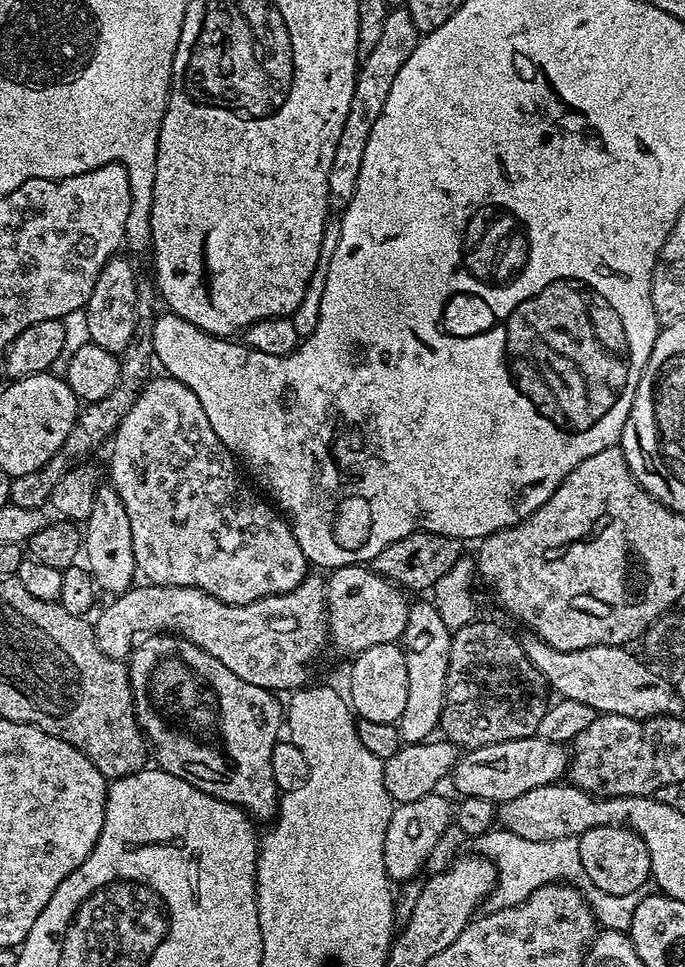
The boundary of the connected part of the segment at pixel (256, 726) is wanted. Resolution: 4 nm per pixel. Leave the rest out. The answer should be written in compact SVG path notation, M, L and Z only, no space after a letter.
M157 634L149 636L147 640L141 640L132 649L127 665L128 677L132 683L132 701L136 704L136 721L140 723L140 729L144 731L151 751L154 753L155 763L159 768L166 774L174 774L174 778L182 778L186 782L190 782L190 786L194 786L214 798L243 808L253 821L271 821L278 811L278 789L274 782L274 770L270 767L270 754L274 754L274 746L281 739L282 721L286 716L281 701L280 704L276 701L279 700L277 693L269 692L262 686L250 686L250 682L242 682L242 678L238 678L238 674L234 674L227 666L222 666L222 662L218 662L218 658L214 658L214 654L206 654L206 650L194 646L194 642L175 634Z

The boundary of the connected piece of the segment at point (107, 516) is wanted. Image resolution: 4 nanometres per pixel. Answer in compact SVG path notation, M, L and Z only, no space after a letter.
M111 486L96 489L96 501L86 522L86 539L82 544L82 552L85 557L88 555L86 567L92 573L97 589L104 591L105 588L111 594L121 594L133 587L132 575L135 577L138 569L134 558L134 538L130 538L130 517L126 514L122 498Z

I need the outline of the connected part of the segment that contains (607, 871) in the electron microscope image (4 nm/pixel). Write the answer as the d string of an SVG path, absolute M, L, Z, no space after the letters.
M611 824L610 826L594 826L579 836L580 845L578 854L582 858L582 870L587 883L593 888L602 890L606 894L630 894L640 892L644 883L649 883L652 875L652 863L650 862L650 850L646 850L646 842L637 834L633 828L622 824Z

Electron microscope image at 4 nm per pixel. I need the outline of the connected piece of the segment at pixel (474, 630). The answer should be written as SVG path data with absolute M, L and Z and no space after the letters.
M477 618L453 631L439 731L460 750L532 737L548 709L549 694L545 676L530 662L523 643L504 627Z

